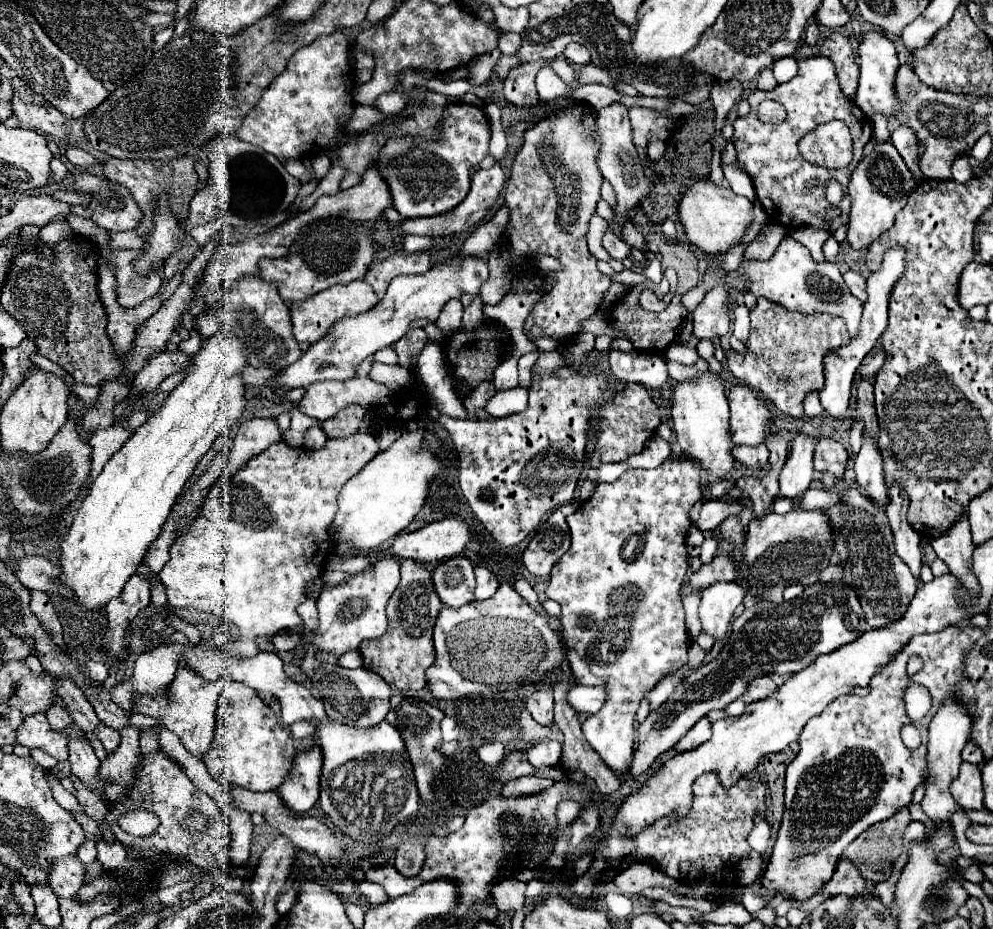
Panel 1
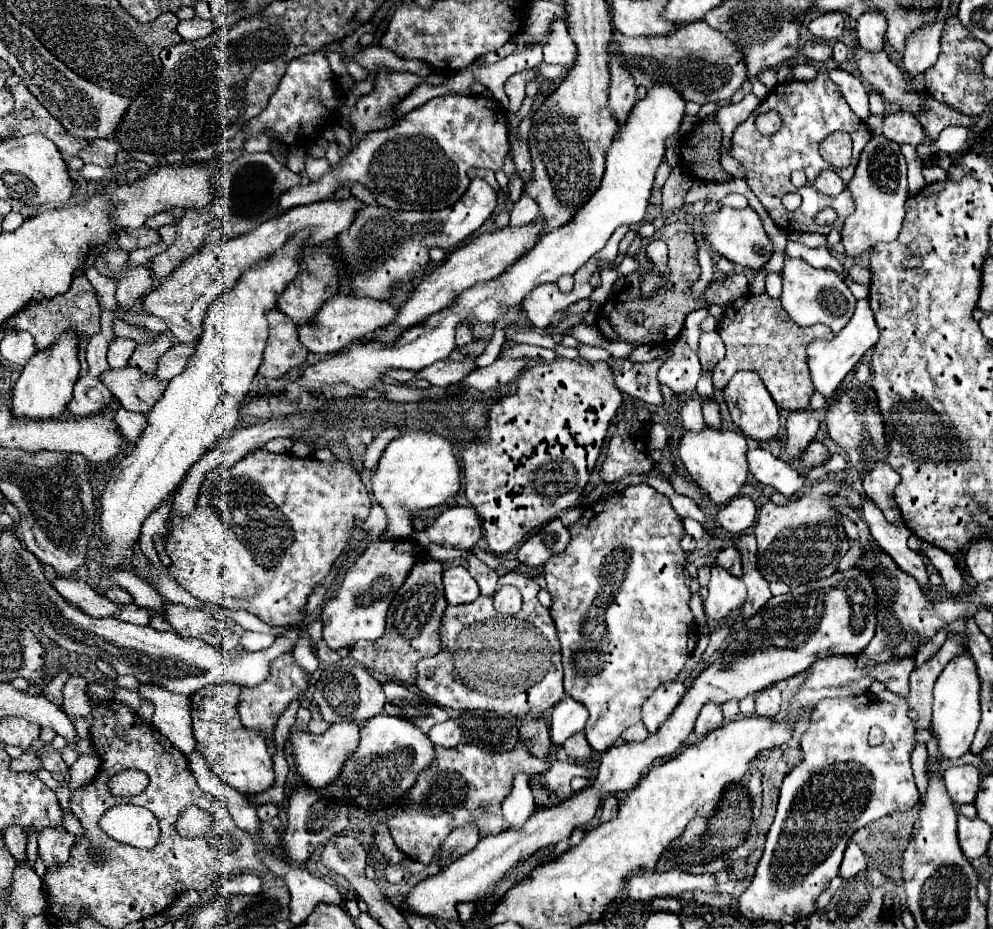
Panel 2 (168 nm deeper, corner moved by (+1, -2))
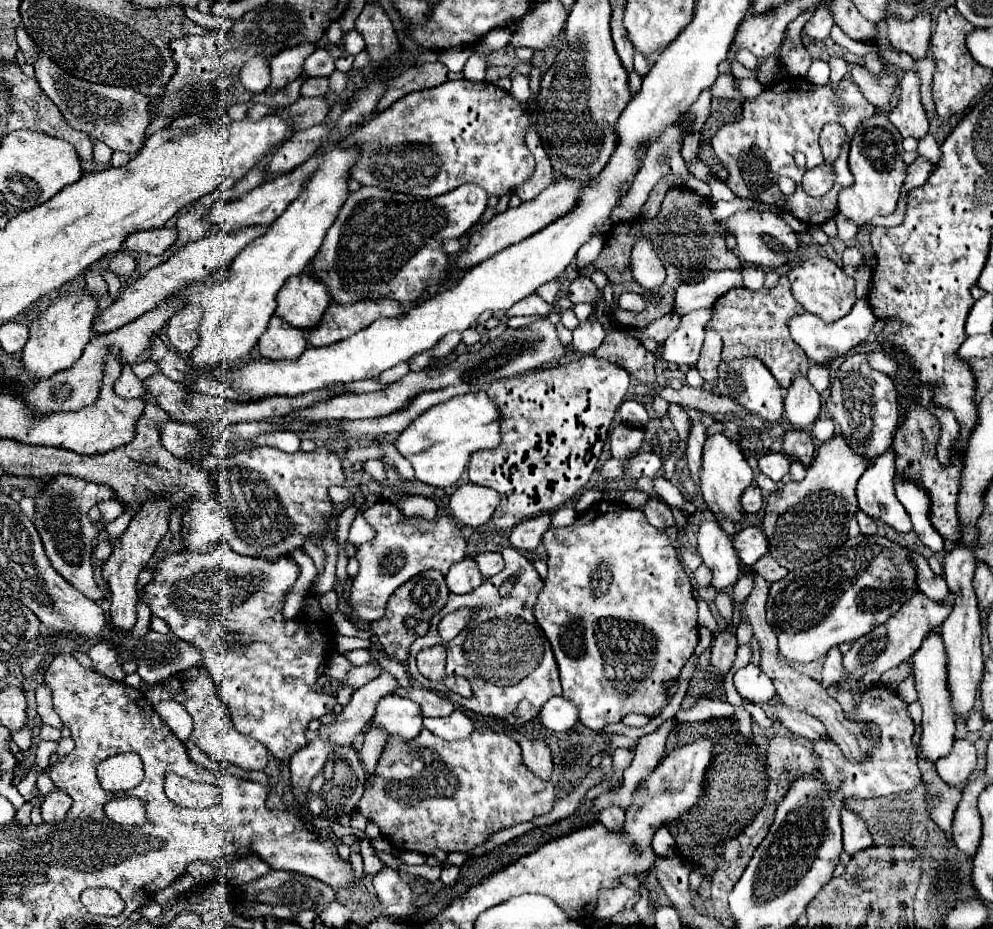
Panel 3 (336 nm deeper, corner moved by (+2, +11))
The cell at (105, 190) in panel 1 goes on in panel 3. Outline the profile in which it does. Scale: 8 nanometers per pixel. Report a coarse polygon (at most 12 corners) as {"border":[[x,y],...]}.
{"border":[[176,228],[140,230],[124,240],[130,252],[162,254]]}

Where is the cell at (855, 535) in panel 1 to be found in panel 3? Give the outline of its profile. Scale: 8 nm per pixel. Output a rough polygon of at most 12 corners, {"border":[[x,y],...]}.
{"border":[[914,592],[852,642],[840,686],[866,690],[906,662],[952,612]]}

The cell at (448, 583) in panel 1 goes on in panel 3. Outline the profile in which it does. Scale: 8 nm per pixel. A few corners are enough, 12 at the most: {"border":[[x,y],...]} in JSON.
{"border":[[472,558],[448,570],[450,592],[464,594],[480,586],[482,574]]}

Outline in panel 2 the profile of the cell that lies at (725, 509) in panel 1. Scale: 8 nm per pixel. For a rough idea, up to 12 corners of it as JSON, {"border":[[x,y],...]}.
{"border":[[735,497],[719,509],[727,531],[743,533],[755,523],[755,503]]}

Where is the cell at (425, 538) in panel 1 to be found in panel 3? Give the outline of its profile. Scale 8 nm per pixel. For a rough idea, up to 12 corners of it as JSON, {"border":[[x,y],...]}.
{"border":[[460,486],[448,502],[450,516],[478,528],[498,506],[498,492]]}

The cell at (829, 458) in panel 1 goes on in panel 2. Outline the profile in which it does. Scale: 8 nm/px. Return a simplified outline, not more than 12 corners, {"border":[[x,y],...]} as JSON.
{"border":[[811,441],[799,459],[807,469],[829,459],[823,443]]}

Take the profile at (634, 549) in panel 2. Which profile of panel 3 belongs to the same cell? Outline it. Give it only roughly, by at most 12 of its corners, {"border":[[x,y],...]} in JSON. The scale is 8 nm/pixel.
{"border":[[600,500],[542,544],[534,616],[600,732],[658,714],[698,644],[690,576]]}

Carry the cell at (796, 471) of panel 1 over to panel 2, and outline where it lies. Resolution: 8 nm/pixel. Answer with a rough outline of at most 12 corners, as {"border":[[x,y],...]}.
{"border":[[811,409],[787,417],[787,453],[797,457],[815,437]]}

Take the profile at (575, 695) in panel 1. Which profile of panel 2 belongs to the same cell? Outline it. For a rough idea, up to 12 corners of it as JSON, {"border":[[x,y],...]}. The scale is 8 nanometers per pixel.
{"border":[[565,697],[551,711],[551,741],[583,731],[589,713]]}

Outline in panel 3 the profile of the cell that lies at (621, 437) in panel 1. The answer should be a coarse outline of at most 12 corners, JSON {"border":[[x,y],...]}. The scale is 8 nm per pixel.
{"border":[[618,424],[610,432],[610,452],[616,462],[636,456],[644,430]]}

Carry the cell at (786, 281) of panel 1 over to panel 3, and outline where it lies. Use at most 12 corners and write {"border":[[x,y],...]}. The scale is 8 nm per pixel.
{"border":[[830,258],[792,264],[796,302],[824,322],[856,302],[854,280]]}

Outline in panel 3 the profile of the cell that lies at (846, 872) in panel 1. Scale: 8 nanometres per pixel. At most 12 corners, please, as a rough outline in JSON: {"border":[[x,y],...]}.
{"border":[[842,808],[844,852],[856,854],[872,846],[866,824]]}

